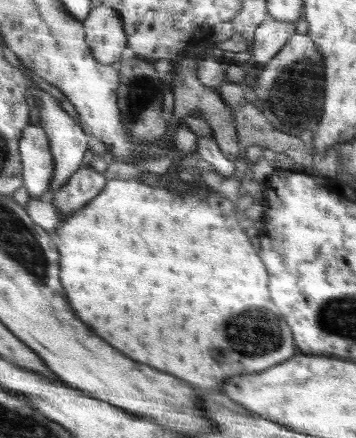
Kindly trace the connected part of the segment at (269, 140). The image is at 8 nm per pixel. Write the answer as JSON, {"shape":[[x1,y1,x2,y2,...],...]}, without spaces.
{"shape":[[225,82,219,87,218,93,224,101,224,104,227,106,227,108,229,108,230,114,236,121,235,130,238,134,238,144,242,150,239,159,246,158,243,151,247,148,251,146,260,146,276,153,286,154,288,158,293,160,295,170,307,172,311,171,314,160,311,148,300,140,299,137,291,136,289,134,285,134,285,132,276,130,275,127,273,127,273,125,267,121,267,118,263,116,263,113,261,113,261,111,257,109,255,105,245,99,245,90,243,90,241,83]]}

